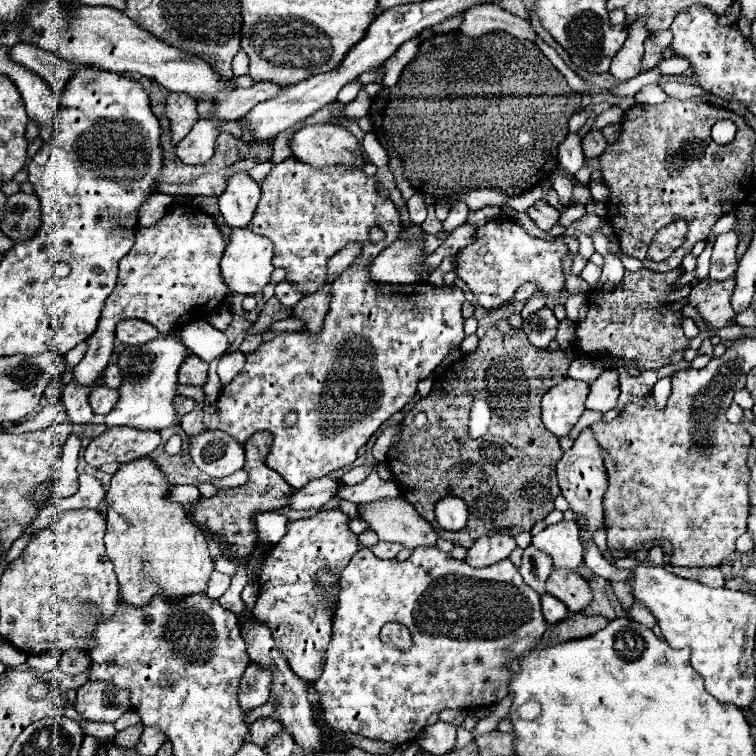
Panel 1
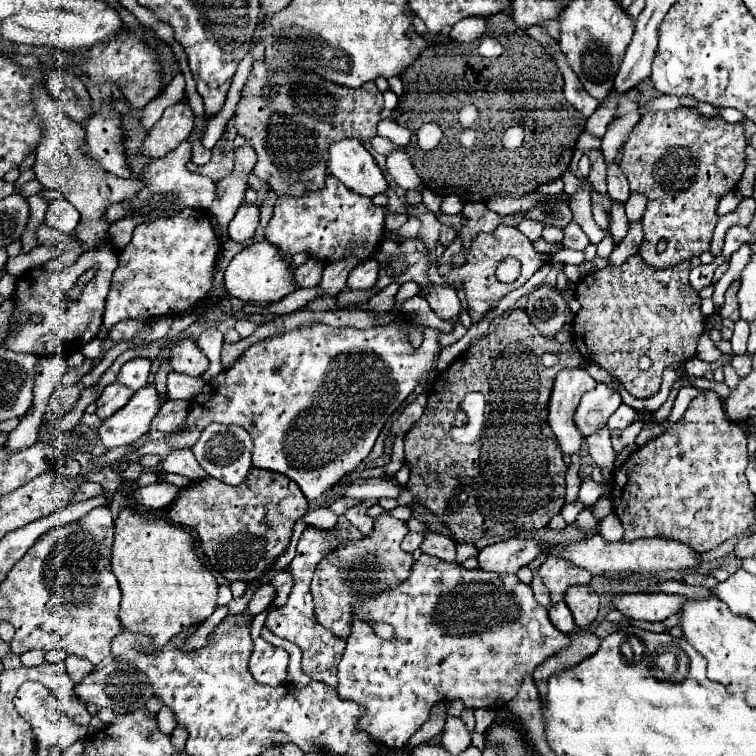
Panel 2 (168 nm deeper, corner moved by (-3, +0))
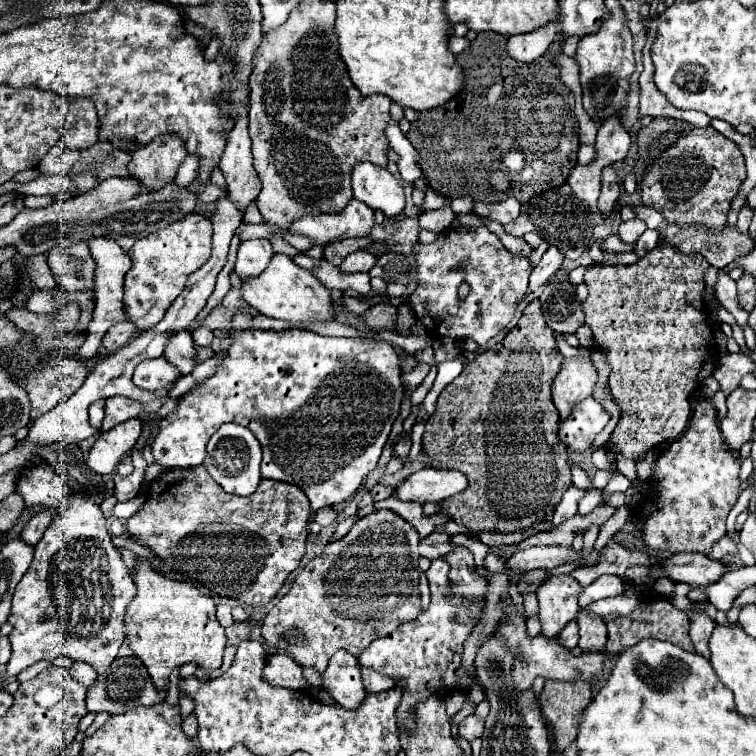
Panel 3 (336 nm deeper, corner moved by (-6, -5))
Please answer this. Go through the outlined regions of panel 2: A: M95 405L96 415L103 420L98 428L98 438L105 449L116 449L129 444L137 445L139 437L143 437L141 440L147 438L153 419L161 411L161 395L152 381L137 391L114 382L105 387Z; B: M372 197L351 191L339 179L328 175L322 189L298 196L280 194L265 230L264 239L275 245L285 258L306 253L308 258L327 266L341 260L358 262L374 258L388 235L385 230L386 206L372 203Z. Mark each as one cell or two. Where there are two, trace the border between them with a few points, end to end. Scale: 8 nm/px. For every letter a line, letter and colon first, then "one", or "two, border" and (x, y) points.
A: two, border (134, 391), (121, 408), (103, 420)
B: one

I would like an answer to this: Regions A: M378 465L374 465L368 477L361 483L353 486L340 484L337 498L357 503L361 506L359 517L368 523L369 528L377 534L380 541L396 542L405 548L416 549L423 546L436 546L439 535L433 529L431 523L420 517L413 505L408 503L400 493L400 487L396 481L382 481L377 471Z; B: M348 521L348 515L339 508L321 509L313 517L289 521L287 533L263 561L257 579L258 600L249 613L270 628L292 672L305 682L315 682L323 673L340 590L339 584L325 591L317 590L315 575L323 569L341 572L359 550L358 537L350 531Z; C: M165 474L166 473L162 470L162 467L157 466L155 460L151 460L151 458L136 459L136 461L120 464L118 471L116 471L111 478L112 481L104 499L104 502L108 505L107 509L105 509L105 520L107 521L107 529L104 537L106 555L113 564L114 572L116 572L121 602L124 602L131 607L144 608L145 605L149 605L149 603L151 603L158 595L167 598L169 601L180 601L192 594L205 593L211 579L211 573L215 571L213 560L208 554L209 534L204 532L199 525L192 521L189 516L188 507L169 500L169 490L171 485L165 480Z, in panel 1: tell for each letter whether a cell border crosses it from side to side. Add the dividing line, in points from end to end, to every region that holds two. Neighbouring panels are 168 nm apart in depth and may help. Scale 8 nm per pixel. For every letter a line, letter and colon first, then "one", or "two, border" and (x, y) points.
A: two, border (400, 495), (381, 497), (359, 505)
B: one
C: one

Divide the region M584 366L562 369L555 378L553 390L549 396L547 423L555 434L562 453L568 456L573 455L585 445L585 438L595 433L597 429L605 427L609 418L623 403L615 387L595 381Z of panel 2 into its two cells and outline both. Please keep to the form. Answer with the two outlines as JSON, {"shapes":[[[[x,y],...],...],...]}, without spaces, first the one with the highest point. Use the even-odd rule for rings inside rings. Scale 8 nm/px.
{"shapes":[[[[585,365],[562,369],[550,392],[547,423],[559,442],[562,453],[571,456],[585,445],[584,433],[575,425],[575,412],[581,397],[595,389],[597,381],[585,370]]],[[[597,383],[595,389],[581,397],[575,412],[575,425],[587,438],[607,425],[609,418],[617,411],[623,401],[615,387],[607,383]]]]}

